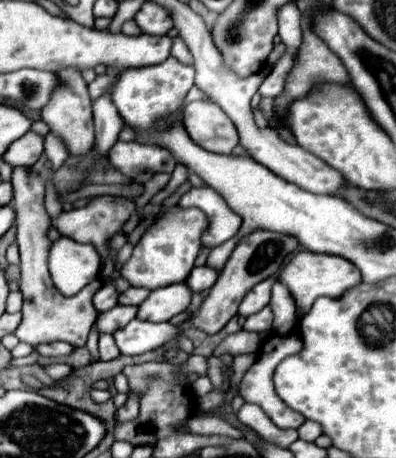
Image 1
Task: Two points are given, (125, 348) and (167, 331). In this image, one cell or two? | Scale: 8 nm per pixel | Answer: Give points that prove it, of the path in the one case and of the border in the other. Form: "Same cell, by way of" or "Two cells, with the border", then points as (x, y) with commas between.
Same cell, by way of (146, 340)

